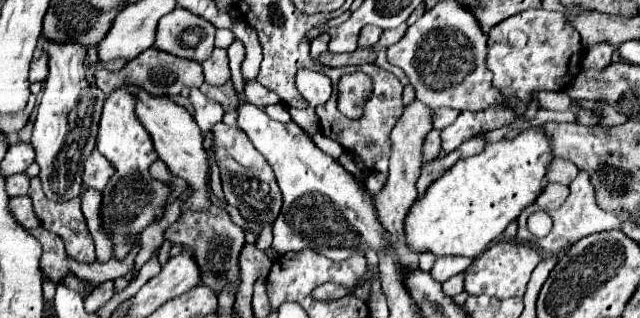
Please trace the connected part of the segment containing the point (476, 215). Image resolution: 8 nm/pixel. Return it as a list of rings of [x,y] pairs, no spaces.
[[[531,127],[511,141],[487,143],[483,153],[457,161],[411,205],[405,217],[407,247],[415,253],[431,253],[435,259],[445,255],[475,259],[527,205],[535,203],[551,159],[549,139],[539,127]]]

